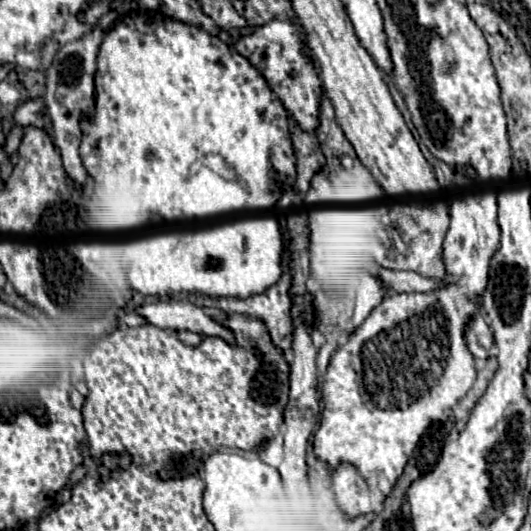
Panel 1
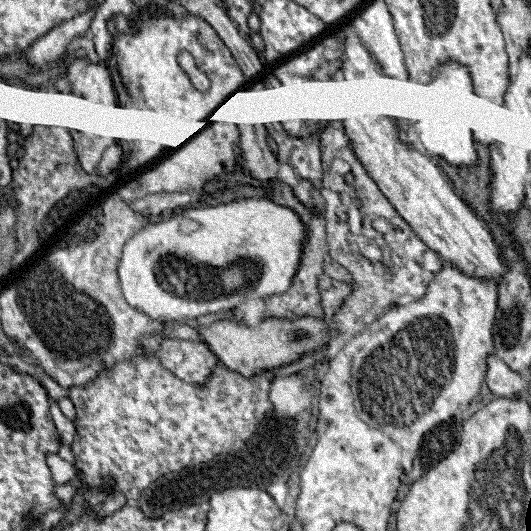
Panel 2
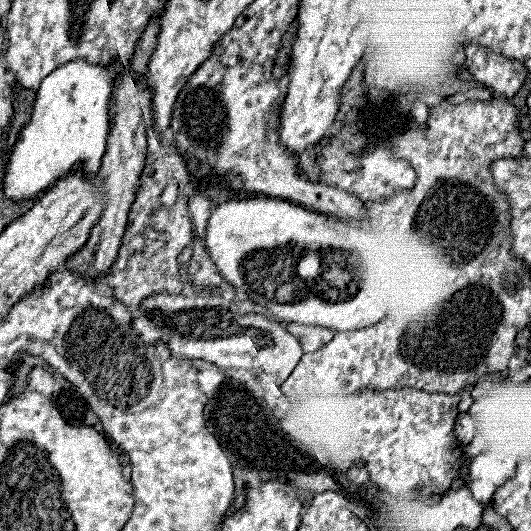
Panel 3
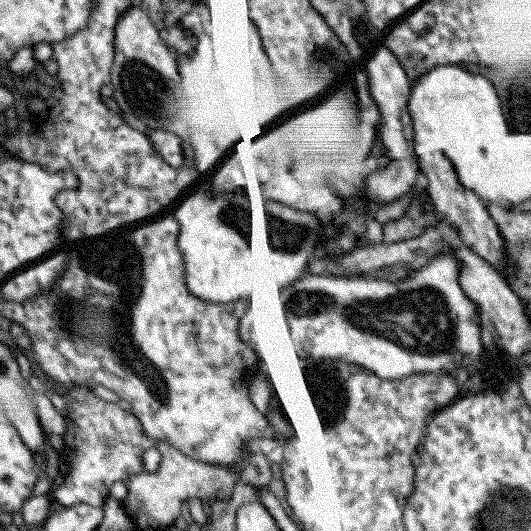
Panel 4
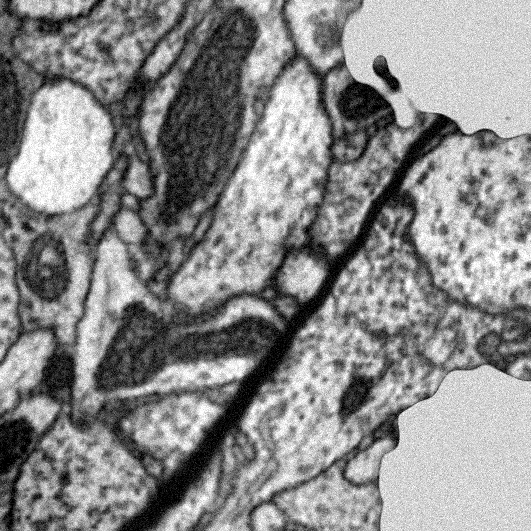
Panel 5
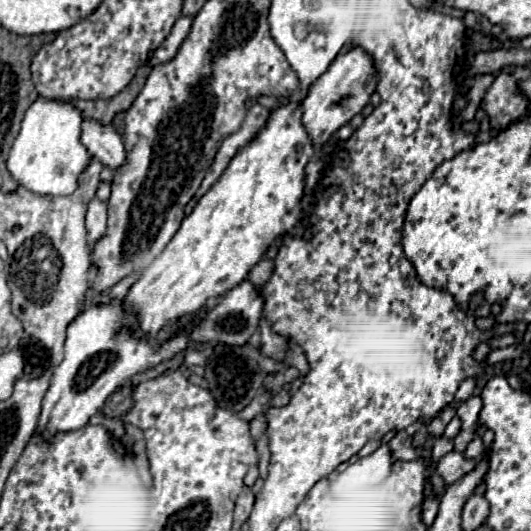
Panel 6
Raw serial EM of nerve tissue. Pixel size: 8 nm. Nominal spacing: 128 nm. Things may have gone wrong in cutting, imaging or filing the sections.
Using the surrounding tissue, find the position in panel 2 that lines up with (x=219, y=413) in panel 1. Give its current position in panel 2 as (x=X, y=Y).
(x=215, y=435)

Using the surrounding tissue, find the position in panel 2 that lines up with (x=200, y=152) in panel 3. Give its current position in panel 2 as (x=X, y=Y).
(x=322, y=148)

